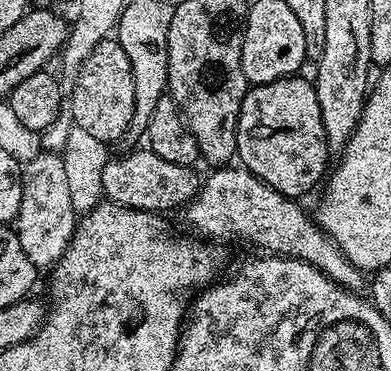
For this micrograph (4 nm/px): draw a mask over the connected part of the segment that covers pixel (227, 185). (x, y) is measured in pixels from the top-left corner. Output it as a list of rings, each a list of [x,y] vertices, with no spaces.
[[[220,166],[212,170],[209,176],[205,175],[200,192],[183,209],[182,215],[188,219],[189,226],[193,228],[191,231],[197,237],[208,242],[249,240],[254,247],[264,248],[260,250],[265,253],[313,264],[349,292],[360,294],[365,291],[365,273],[354,266],[350,258],[346,258],[340,245],[324,233],[309,213],[307,216],[296,205],[299,203],[293,197],[283,196],[243,166],[232,167]]]

